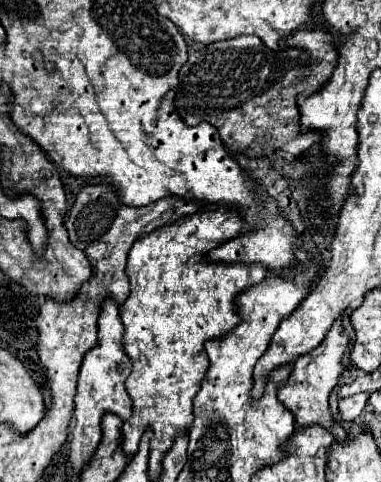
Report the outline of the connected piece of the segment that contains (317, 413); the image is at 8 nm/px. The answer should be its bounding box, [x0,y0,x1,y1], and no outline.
[279,321,349,441]

